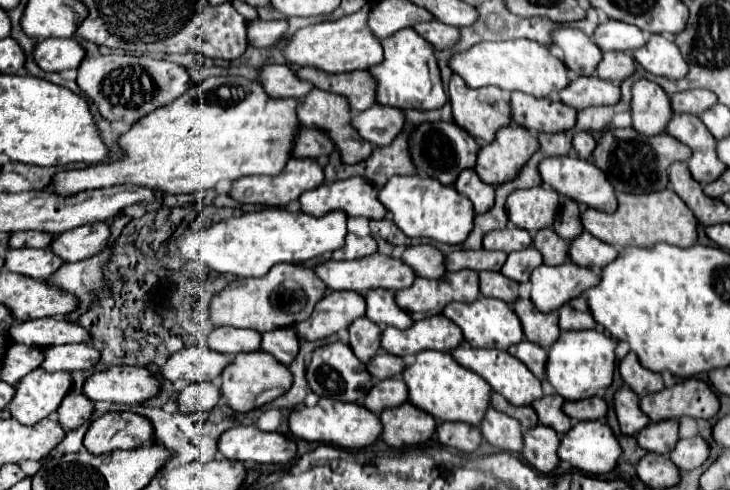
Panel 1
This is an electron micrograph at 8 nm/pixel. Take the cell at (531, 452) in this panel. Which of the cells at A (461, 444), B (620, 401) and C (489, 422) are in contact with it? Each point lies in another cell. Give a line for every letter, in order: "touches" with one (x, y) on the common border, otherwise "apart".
A: apart
B: apart
C: touches (522, 442)

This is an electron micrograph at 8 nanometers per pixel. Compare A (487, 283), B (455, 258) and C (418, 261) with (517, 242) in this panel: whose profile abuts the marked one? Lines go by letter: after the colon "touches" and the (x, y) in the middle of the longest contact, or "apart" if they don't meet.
A: apart
B: touches (495, 249)
C: apart

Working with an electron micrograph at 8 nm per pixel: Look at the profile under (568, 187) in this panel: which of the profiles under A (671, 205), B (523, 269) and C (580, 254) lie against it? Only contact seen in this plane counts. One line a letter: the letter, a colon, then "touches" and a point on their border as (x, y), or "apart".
A: touches (604, 210)
B: apart
C: apart

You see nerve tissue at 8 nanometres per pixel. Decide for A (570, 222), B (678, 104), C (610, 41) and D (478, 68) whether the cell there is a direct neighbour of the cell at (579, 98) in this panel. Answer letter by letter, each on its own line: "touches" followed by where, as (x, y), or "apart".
A: apart
B: apart
C: apart
D: touches (563, 87)

